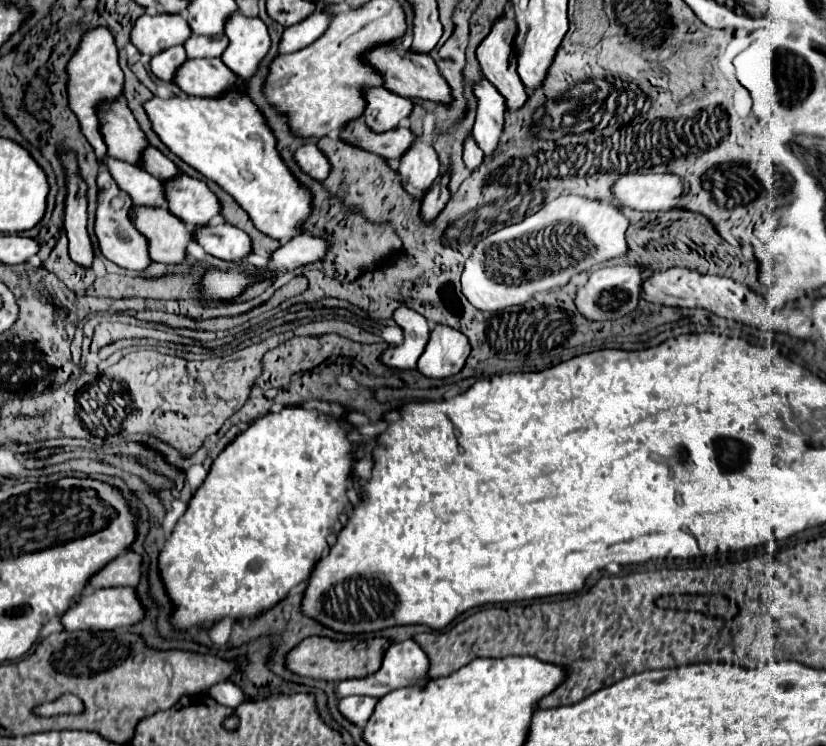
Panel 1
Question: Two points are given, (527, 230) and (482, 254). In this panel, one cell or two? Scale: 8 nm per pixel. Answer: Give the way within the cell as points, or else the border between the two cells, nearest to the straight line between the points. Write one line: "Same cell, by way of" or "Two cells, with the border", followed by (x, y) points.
Same cell, by way of (486, 242), (479, 250)

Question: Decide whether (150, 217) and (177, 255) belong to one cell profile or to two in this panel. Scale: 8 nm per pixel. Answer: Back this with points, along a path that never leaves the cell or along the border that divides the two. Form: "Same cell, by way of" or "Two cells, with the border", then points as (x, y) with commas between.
Same cell, by way of (161, 236)

